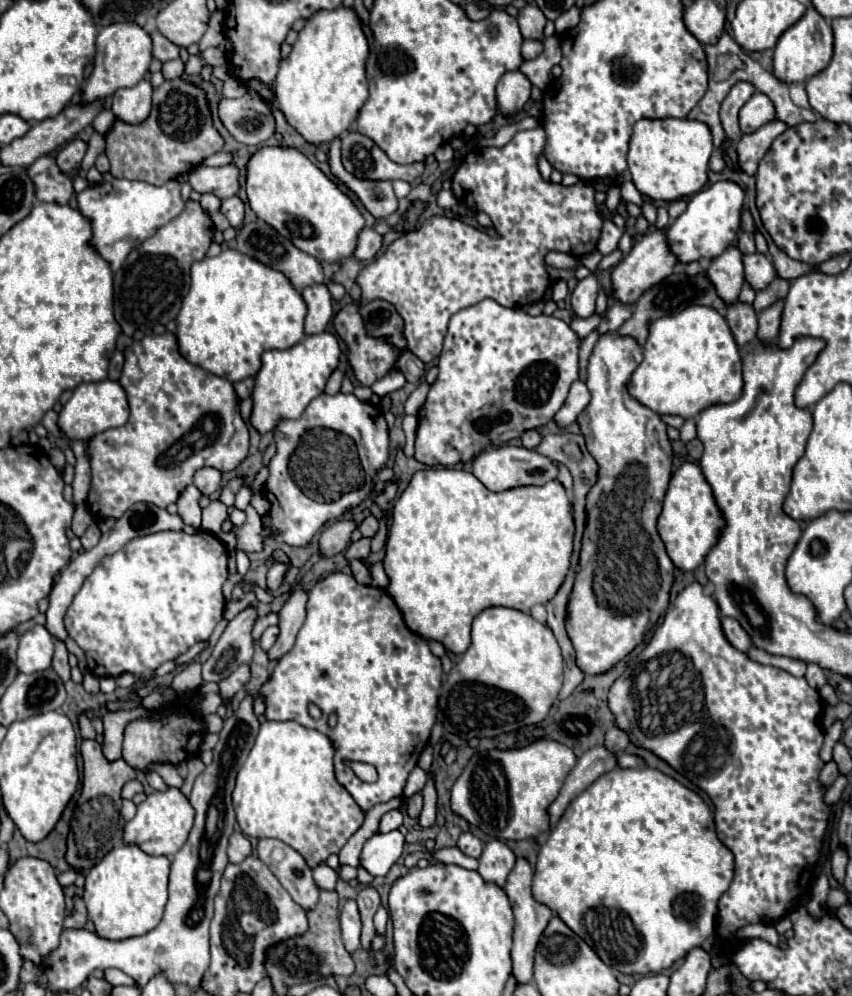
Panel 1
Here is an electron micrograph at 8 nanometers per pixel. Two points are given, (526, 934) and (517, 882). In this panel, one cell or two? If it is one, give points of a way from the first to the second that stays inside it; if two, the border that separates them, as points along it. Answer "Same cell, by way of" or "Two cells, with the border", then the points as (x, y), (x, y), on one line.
Same cell, by way of (526, 908)

